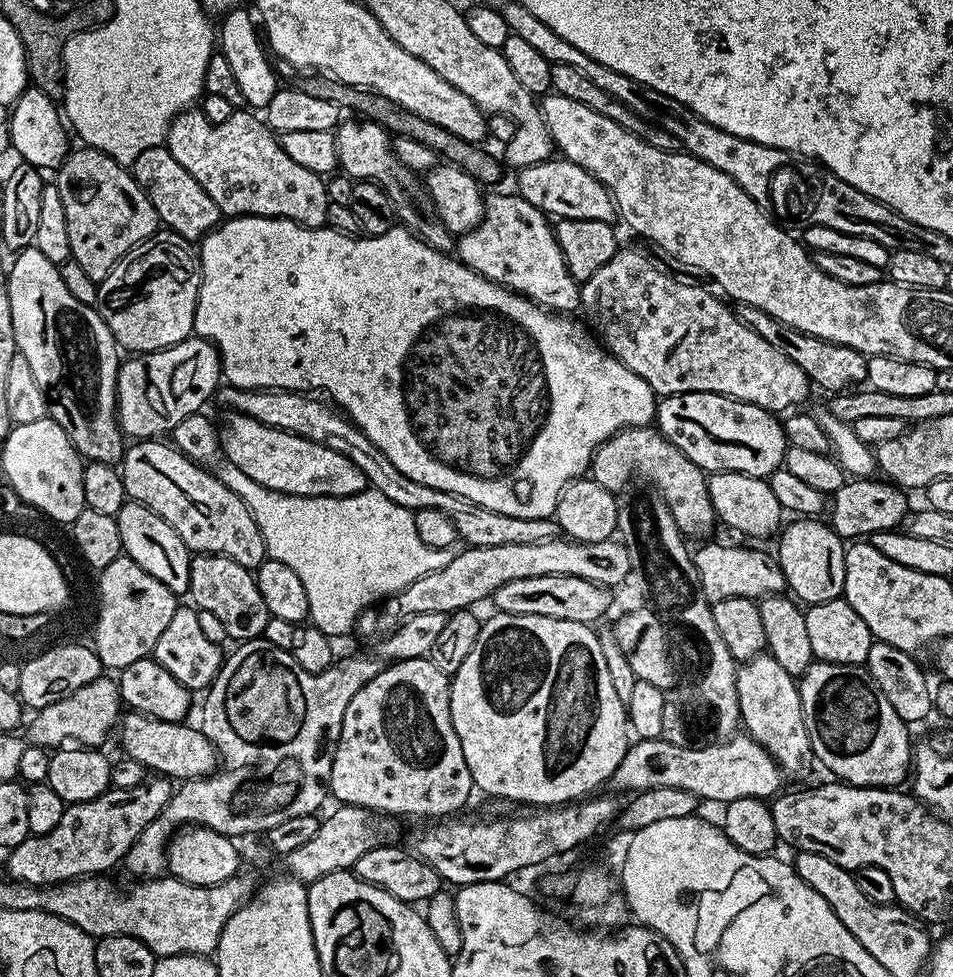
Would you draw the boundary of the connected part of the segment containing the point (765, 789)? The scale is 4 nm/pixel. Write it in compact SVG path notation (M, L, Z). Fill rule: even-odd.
M733 734L719 741L721 744L704 744L701 748L674 746L665 740L637 739L629 743L618 770L614 770L610 781L613 793L645 792L647 788L674 786L688 790L701 801L717 800L720 806L729 804L734 798L772 798L781 791L780 767L762 745L747 734Z

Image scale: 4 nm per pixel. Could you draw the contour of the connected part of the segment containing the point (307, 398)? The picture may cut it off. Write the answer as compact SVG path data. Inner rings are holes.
M224 386L217 391L214 400L222 407L229 408L232 414L249 416L266 426L274 426L278 430L286 430L295 436L306 438L310 442L318 442L330 450L338 450L368 479L368 487L378 490L378 494L386 494L390 502L398 502L406 510L415 514L418 510L442 510L450 522L454 522L457 537L465 545L478 546L524 546L526 542L542 542L553 539L558 527L555 519L527 520L526 518L510 518L510 514L498 514L494 510L486 510L486 506L478 506L461 496L455 496L442 490L434 490L422 482L414 482L414 478L406 478L357 424L352 423L339 407L331 403L323 404L320 400L311 400L311 395L302 392L289 392L278 388L234 388Z

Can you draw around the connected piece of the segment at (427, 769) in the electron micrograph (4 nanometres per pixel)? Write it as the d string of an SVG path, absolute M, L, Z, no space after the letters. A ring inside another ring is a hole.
M431 658L397 660L381 667L378 675L370 678L370 682L366 682L366 686L362 686L362 690L358 690L358 694L354 694L354 698L350 698L350 706L346 706L346 718L342 718L342 734L334 754L334 766L330 770L328 786L331 795L333 797L337 796L340 799L337 801L341 805L353 804L359 808L368 808L371 812L377 814L387 814L389 817L428 816L424 818L448 818L459 813L456 811L471 798L472 792L474 793L474 785L470 774L470 766L466 766L466 754L462 754L462 742L458 742L458 734L454 730L454 722L450 714L451 693L449 673L438 670L438 666L434 666Z

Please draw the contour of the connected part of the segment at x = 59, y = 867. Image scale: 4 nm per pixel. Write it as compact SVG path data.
M164 778L152 779L129 788L109 787L108 791L90 802L67 805L61 821L54 830L50 830L50 834L30 834L7 853L7 879L44 888L48 884L65 884L68 880L81 880L84 876L111 873L111 868L123 861L130 846L138 842L138 834L158 819L160 811L170 802L173 785Z

